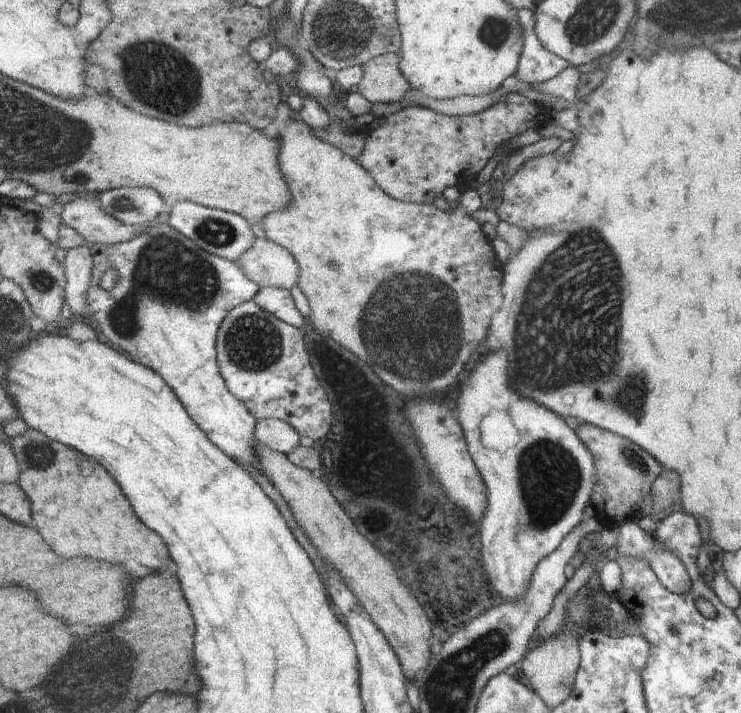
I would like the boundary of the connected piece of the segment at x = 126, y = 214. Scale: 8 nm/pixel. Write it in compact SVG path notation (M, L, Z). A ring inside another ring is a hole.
M149 187L116 188L100 194L99 202L107 214L129 226L156 221L168 208L161 194Z

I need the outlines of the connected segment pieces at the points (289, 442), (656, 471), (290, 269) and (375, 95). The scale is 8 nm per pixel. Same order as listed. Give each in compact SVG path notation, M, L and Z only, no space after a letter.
M281 419L258 420L255 436L269 449L286 455L301 444L301 435L293 426Z
M582 422L575 430L579 438L586 443L591 454L594 454L595 464L597 464L597 484L590 500L590 504L596 511L597 520L601 520L607 530L620 529L627 522L639 520L641 516L636 510L637 504L650 494L653 482L661 474L659 463L655 462L651 454L643 450L642 446L622 435Z
M255 238L251 250L247 250L237 264L257 286L299 287L299 264L289 250L269 238Z
M385 53L373 58L363 66L365 76L358 90L373 103L391 104L405 98L412 89L406 75L402 73L402 55Z

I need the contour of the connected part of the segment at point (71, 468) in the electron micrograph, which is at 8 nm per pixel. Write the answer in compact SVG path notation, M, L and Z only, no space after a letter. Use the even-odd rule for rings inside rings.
M33 428L13 438L11 445L21 469L18 485L31 498L37 528L57 554L65 558L87 556L115 564L141 560L153 572L169 570L167 544L137 518L119 484L97 460Z

